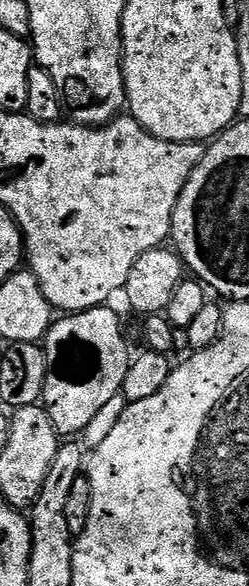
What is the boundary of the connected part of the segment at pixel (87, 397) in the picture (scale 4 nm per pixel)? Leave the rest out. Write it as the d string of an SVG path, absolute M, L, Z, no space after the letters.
M111 306L90 308L88 312L67 314L59 319L41 341L47 359L42 403L60 437L75 438L122 393L133 356L127 353L119 316Z

